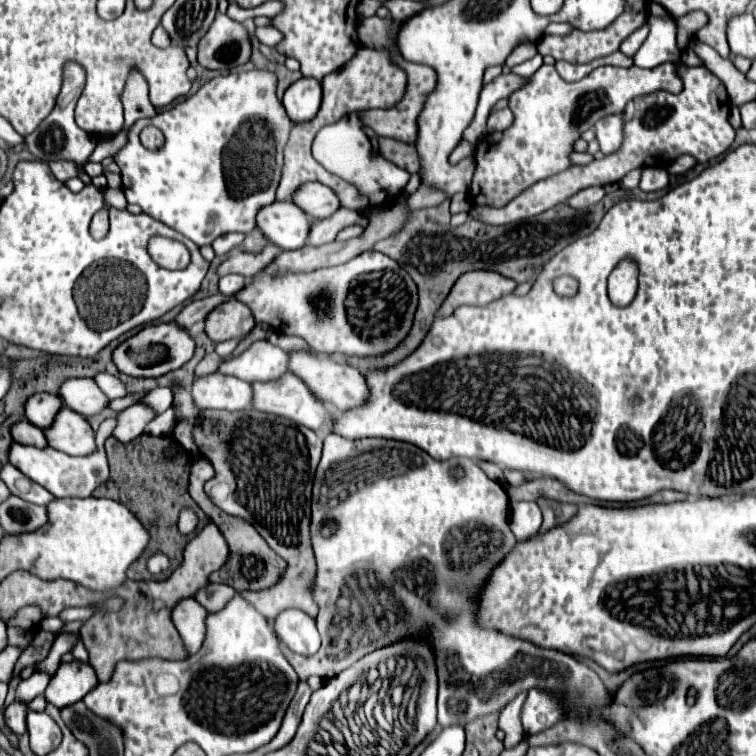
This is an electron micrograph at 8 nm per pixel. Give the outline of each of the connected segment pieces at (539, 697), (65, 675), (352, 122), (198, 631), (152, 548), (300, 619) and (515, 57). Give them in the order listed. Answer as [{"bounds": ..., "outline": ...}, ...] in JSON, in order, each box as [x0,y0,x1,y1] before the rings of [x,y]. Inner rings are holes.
[{"bounds":[521,690,563,734],"outline":[[[531,690],[527,694],[523,714],[521,714],[523,728],[527,734],[537,734],[557,724],[561,718],[563,718],[563,708],[555,694],[543,690]]]},{"bounds":[45,660,97,708],"outline":[[[73,660],[73,662],[63,662],[57,670],[57,674],[51,678],[45,698],[47,702],[55,704],[57,708],[69,706],[79,702],[87,692],[91,692],[97,686],[97,676],[91,664]]]},{"bounds":[313,114,409,208],"outline":[[[359,114],[341,118],[335,124],[327,124],[313,140],[313,158],[331,174],[341,176],[345,182],[353,184],[361,196],[369,200],[369,208],[381,208],[391,204],[407,186],[409,172],[385,160],[381,154],[375,154],[368,136],[363,132]]]},{"bounds":[171,598,207,654],"outline":[[[193,598],[179,600],[171,612],[171,620],[173,620],[177,632],[183,636],[183,642],[185,642],[189,654],[195,654],[203,644],[205,616],[207,616],[207,612]]]},{"bounds":[105,434,205,580],"outline":[[[141,434],[135,440],[131,440],[129,444],[119,444],[115,438],[107,438],[105,442],[105,450],[107,450],[107,458],[109,458],[109,480],[105,484],[105,496],[123,502],[127,508],[133,510],[133,514],[143,522],[143,526],[149,532],[149,544],[143,550],[143,554],[129,566],[127,570],[127,578],[135,578],[135,580],[147,580],[153,578],[149,576],[147,570],[147,558],[151,554],[155,554],[157,550],[163,552],[171,566],[169,570],[175,570],[181,564],[181,554],[183,548],[189,540],[189,536],[183,536],[177,526],[175,526],[175,516],[179,516],[179,512],[183,508],[191,508],[199,514],[201,524],[205,524],[205,516],[201,514],[201,510],[195,506],[193,498],[187,492],[189,486],[189,456],[187,454],[179,454],[173,460],[167,460],[163,456],[163,450],[169,446],[169,438],[157,438],[157,436],[147,436]],[[143,498],[143,502],[141,502]]]},{"bounds":[275,608,319,656],"outline":[[[287,608],[275,618],[275,632],[279,638],[297,654],[309,656],[319,650],[319,632],[315,628],[315,620],[301,610]]]},{"bounds":[505,42,537,68],"outline":[[[523,42],[523,44],[519,44],[519,46],[509,54],[509,58],[505,60],[505,64],[511,68],[511,66],[515,66],[515,64],[521,64],[521,62],[533,58],[535,54],[537,54],[537,46],[531,44],[531,42]]]}]

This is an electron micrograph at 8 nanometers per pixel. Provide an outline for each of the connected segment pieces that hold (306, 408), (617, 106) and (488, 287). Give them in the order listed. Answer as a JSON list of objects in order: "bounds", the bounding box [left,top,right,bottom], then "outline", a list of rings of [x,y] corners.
[{"bounds":[251,372,333,430],"outline":[[[285,372],[283,376],[269,380],[269,382],[253,382],[251,388],[253,388],[253,408],[259,412],[285,416],[289,420],[295,420],[295,424],[303,424],[311,430],[331,428],[331,424],[333,424],[333,414],[319,400],[315,400],[315,396],[311,396],[311,392],[309,392],[309,388],[291,372]]]},{"bounds":[471,62,683,206],"outline":[[[671,62],[659,64],[651,70],[637,66],[617,68],[601,66],[579,82],[565,82],[553,66],[541,66],[529,84],[509,98],[509,108],[515,116],[513,124],[503,132],[491,132],[477,142],[475,160],[477,170],[471,184],[471,202],[505,206],[509,200],[525,192],[531,184],[545,180],[547,174],[559,174],[569,162],[573,142],[581,132],[589,130],[599,118],[609,114],[623,114],[623,108],[635,96],[643,96],[655,90],[667,90],[679,94],[683,82],[677,78]]]},{"bounds":[435,270,517,316],"outline":[[[489,270],[465,272],[459,276],[459,282],[453,284],[435,316],[449,316],[455,308],[463,304],[487,306],[489,302],[495,302],[507,292],[511,292],[515,286],[517,286],[515,280],[509,280],[507,276]]]}]

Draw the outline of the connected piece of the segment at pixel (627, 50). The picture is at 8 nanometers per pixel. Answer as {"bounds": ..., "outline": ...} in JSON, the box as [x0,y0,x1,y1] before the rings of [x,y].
{"bounds":[621,26,649,56],"outline":[[[643,26],[643,28],[639,28],[639,30],[635,30],[627,40],[623,40],[623,44],[621,44],[621,52],[623,54],[627,54],[627,56],[635,56],[635,52],[639,50],[639,46],[643,44],[643,40],[647,38],[647,32],[649,32],[649,28],[647,26]]]}

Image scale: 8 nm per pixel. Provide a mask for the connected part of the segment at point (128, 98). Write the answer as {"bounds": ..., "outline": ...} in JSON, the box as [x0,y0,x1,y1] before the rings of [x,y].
{"bounds":[121,72,157,130],"outline":[[[139,72],[129,74],[125,92],[121,94],[121,101],[125,117],[123,130],[127,130],[133,122],[137,122],[141,118],[151,118],[157,114],[157,110],[153,108],[153,104],[147,98],[147,82]]]}

